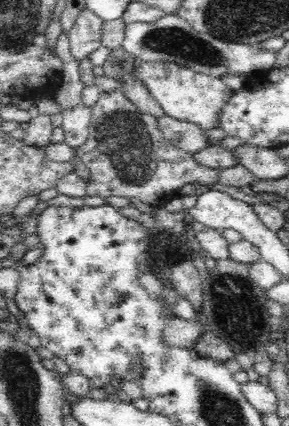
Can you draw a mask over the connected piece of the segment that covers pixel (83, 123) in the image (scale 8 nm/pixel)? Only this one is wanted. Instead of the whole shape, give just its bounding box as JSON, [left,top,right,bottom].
[62,103,91,150]

